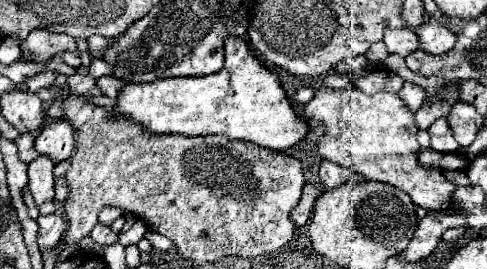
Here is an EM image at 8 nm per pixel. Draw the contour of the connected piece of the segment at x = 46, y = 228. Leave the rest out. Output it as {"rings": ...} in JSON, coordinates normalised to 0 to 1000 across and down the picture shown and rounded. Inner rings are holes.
{"rings":[[[107,796],[107,803],[82,803],[78,818],[78,922],[94,929],[107,922],[111,907],[123,900],[127,870],[131,870],[131,810],[123,796]]]}

